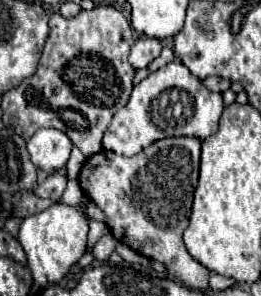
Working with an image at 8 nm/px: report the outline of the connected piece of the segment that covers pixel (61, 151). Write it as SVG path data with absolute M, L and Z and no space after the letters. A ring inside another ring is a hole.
M39 129L39 133L27 141L27 149L35 167L43 171L57 171L67 165L73 145L59 129Z

